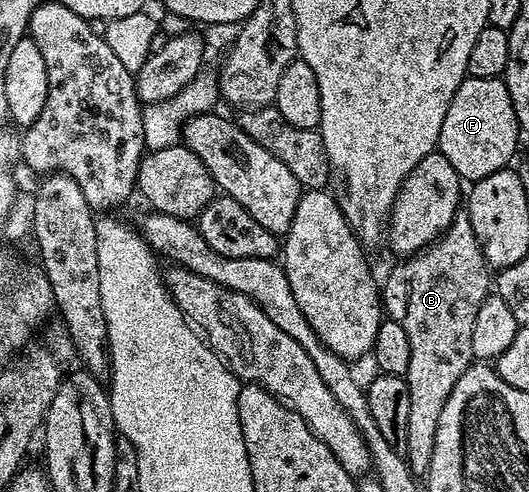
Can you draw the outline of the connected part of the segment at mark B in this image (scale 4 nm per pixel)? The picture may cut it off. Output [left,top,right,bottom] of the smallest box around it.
[382,214,494,474]

